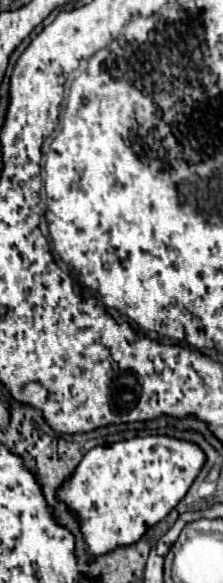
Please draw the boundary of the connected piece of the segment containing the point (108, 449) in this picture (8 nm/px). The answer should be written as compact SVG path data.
M136 436L130 440L118 440L108 446L92 448L82 462L78 464L76 472L70 480L62 484L58 496L80 516L82 534L88 544L90 556L106 554L116 546L128 546L142 538L148 526L160 522L188 492L196 476L200 474L202 466L206 464L204 450L188 440L178 440L172 436Z

